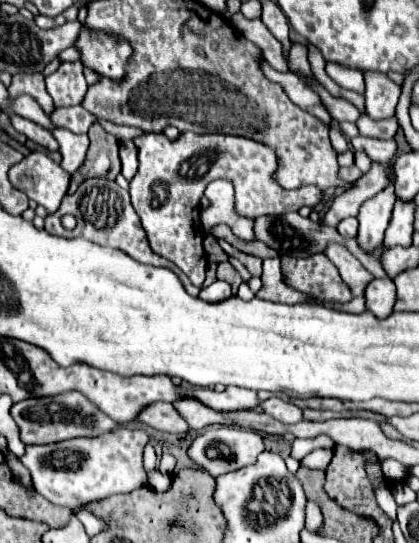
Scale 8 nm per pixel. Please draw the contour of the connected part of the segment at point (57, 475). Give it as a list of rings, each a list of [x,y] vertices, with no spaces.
[[[120,427],[114,433],[104,433],[94,439],[70,439],[54,445],[26,445],[20,461],[32,475],[34,489],[54,505],[74,509],[94,499],[112,497],[118,493],[134,491],[148,483],[142,453],[148,435],[140,429]]]

